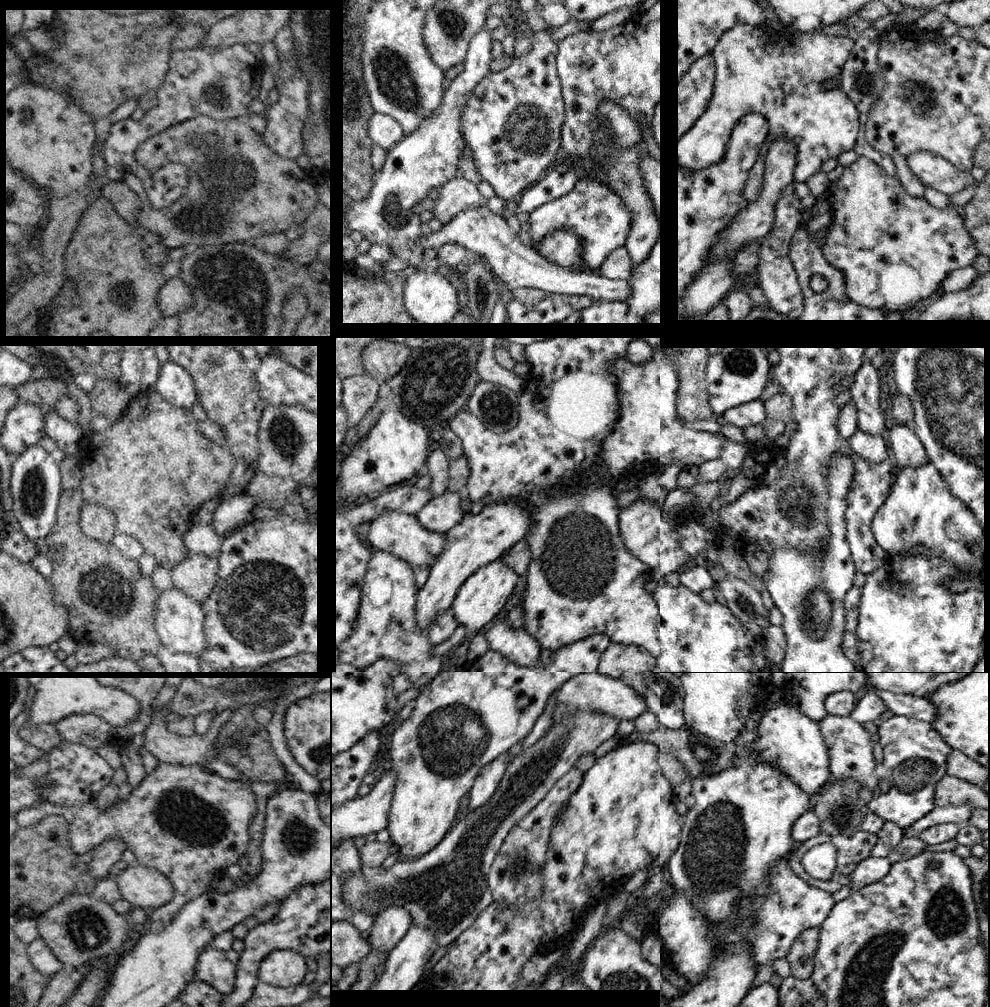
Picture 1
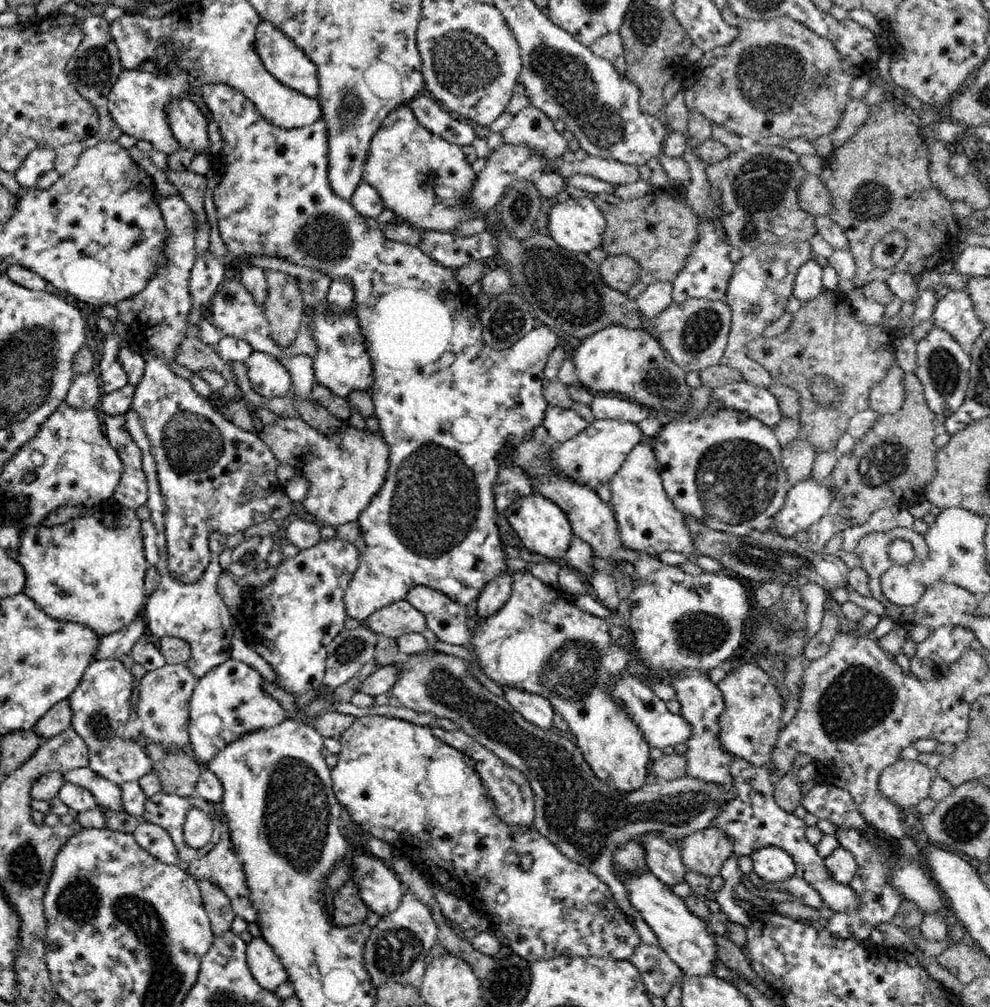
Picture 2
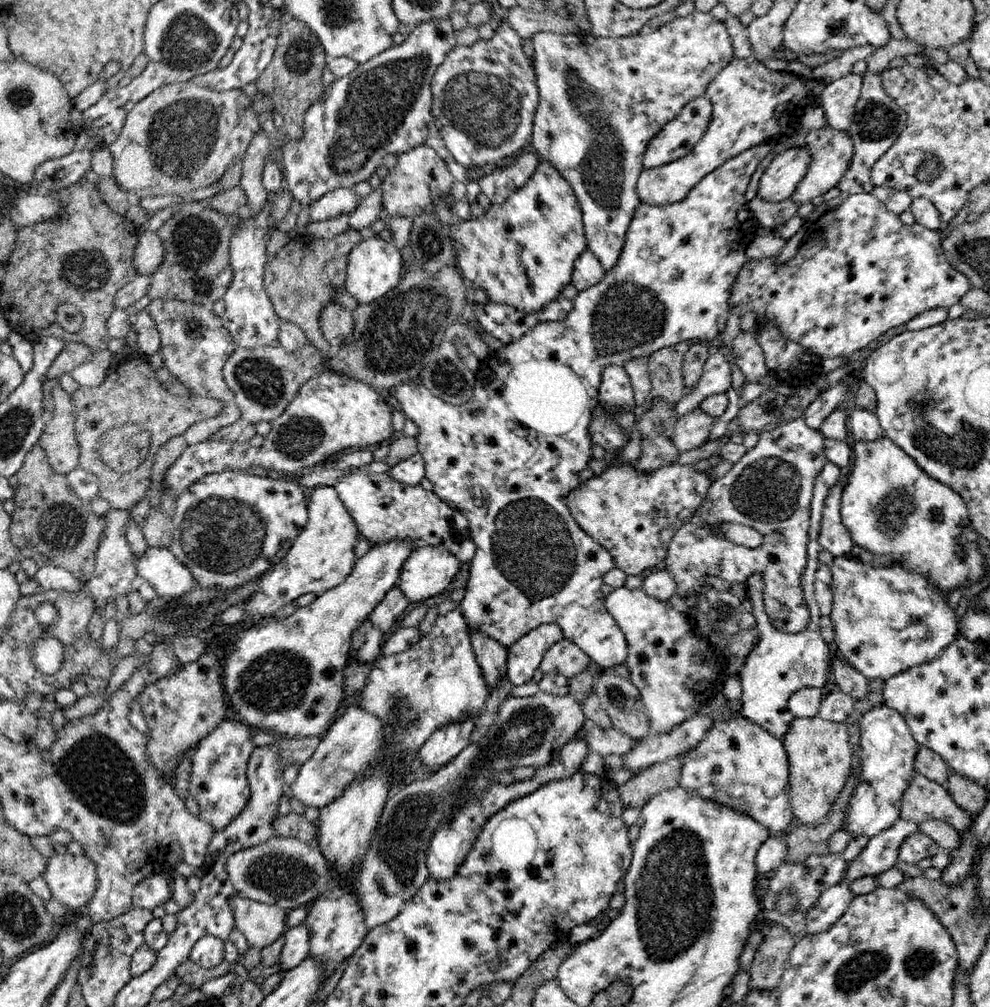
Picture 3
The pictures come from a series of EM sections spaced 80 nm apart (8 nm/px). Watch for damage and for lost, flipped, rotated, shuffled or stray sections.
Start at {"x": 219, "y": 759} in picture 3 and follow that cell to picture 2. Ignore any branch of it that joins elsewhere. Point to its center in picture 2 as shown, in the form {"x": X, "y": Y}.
{"x": 751, "y": 717}

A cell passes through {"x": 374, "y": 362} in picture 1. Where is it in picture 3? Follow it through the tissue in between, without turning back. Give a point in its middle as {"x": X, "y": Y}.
{"x": 337, "y": 324}

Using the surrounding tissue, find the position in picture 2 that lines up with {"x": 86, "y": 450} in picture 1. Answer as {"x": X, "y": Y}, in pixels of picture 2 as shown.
{"x": 898, "y": 336}

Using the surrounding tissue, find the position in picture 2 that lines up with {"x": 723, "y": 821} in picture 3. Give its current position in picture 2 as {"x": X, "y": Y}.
{"x": 251, "y": 755}

